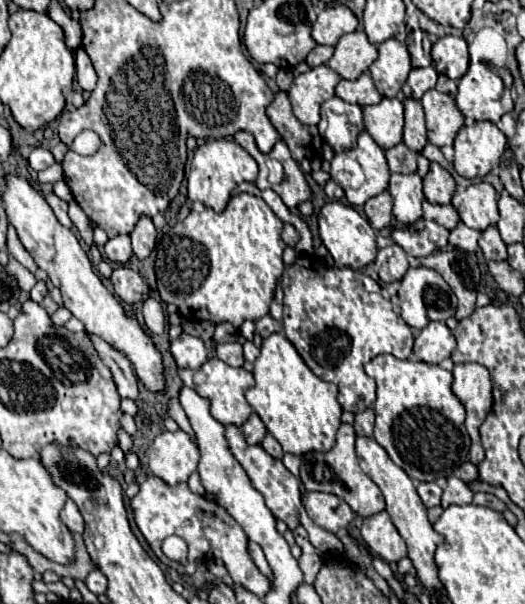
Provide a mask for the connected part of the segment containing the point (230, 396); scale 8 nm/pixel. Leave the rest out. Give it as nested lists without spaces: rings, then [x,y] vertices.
[[[213,357],[213,359],[209,359],[201,369],[197,369],[197,371],[179,369],[179,375],[181,375],[181,379],[183,379],[183,383],[185,383],[187,387],[191,387],[193,391],[197,391],[201,397],[209,399],[209,403],[211,403],[211,415],[213,415],[219,423],[241,427],[241,425],[249,419],[249,415],[253,413],[251,405],[245,401],[245,391],[255,385],[255,379],[253,379],[253,375],[247,373],[243,367],[235,369],[235,367],[225,365],[221,359]]]

